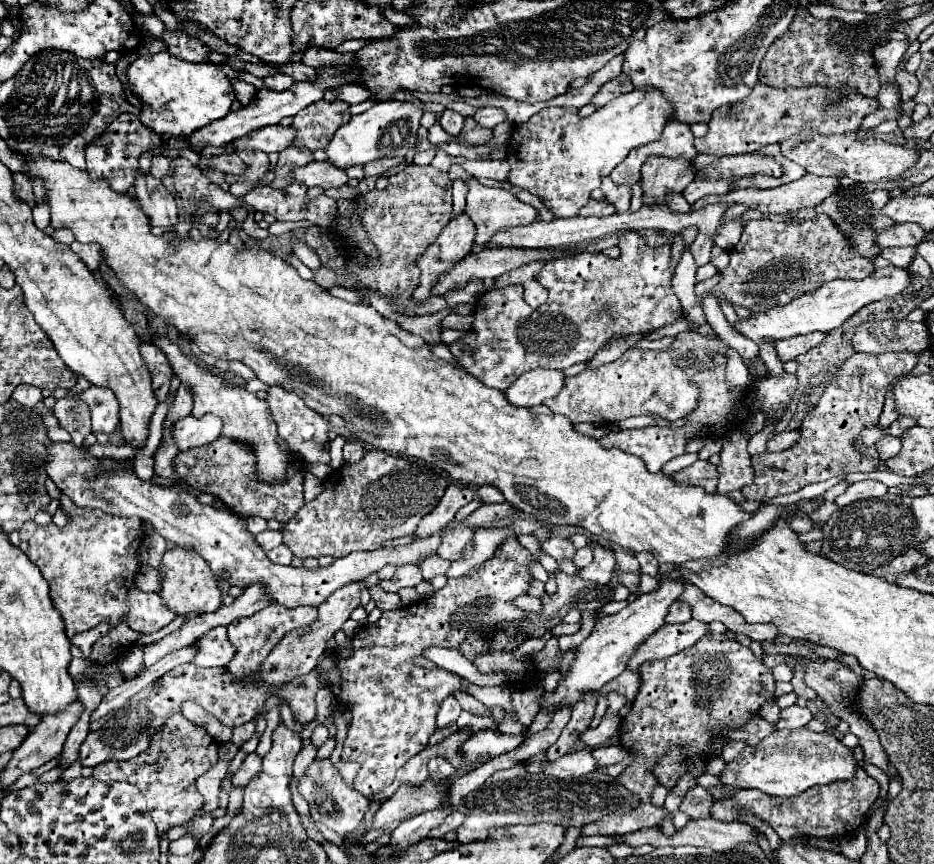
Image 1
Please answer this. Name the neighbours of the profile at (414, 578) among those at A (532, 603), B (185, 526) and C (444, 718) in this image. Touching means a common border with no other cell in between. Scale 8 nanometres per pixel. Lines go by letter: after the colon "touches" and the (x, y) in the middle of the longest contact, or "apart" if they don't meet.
A: apart
B: touches (408, 563)
C: apart

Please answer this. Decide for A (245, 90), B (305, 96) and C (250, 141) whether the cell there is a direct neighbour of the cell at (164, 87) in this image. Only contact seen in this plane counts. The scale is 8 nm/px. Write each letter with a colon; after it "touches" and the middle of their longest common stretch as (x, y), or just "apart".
A: touches (232, 88)
B: touches (209, 123)
C: apart

